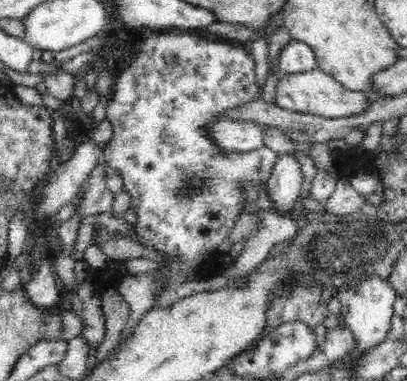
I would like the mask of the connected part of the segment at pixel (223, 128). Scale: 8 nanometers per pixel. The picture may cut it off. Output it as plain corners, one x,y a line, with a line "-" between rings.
220,118
207,125
207,134
226,153
230,151
248,153
260,149
264,146
264,130
262,123
230,118

